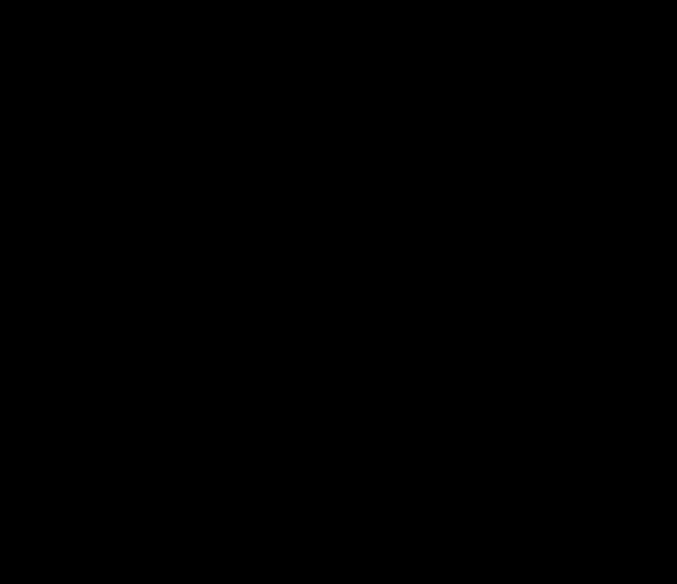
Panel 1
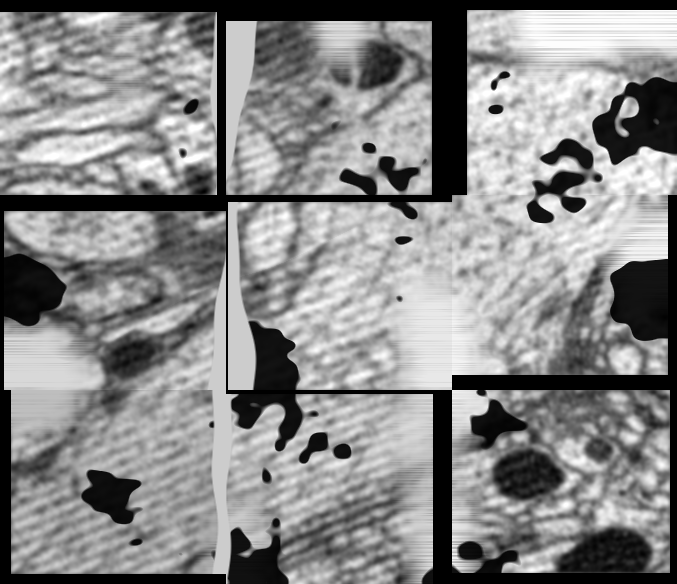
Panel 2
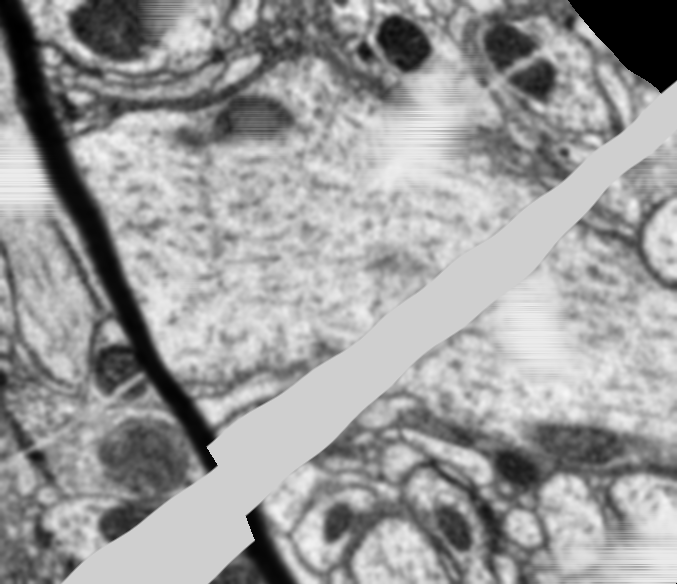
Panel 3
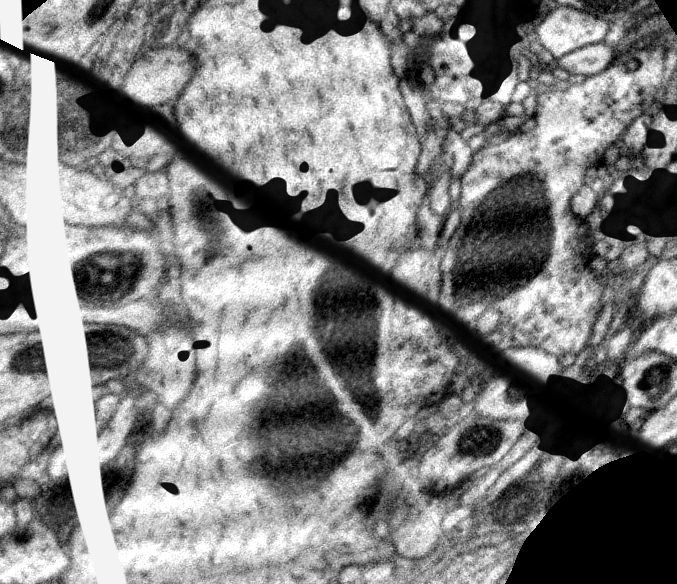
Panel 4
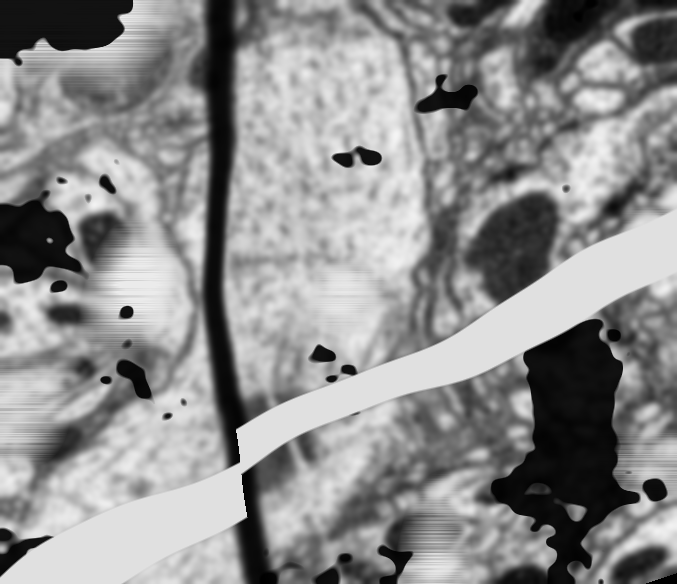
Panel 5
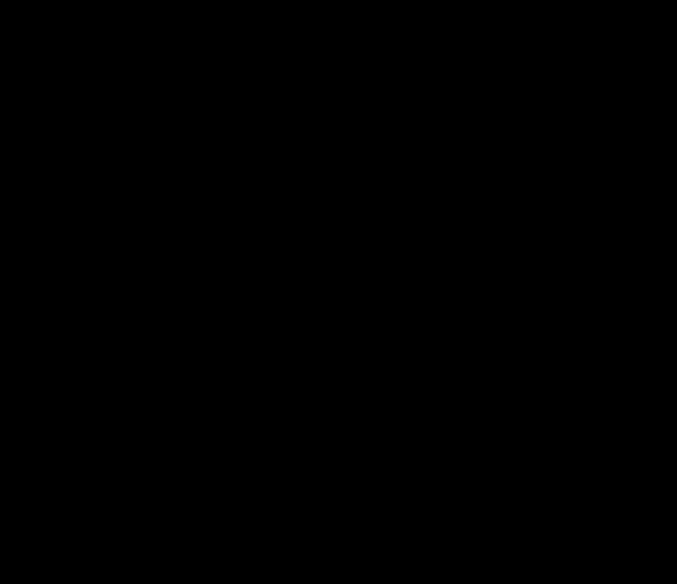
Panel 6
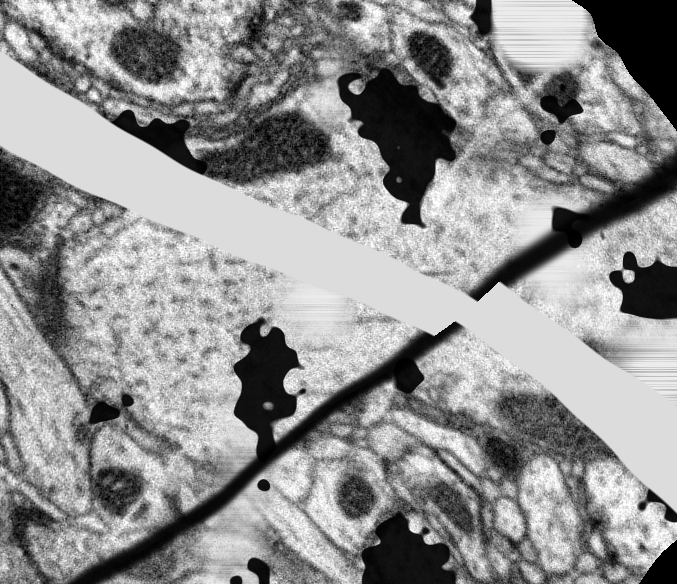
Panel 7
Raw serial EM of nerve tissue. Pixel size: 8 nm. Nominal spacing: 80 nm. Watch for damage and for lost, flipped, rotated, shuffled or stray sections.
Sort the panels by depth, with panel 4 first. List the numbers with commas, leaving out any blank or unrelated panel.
4, 5, 2, 3, 7

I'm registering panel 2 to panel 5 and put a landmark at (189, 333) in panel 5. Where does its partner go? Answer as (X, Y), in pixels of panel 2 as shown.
(316, 270)

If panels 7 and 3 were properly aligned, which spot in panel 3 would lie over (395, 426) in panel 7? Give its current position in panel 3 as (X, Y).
(399, 440)

